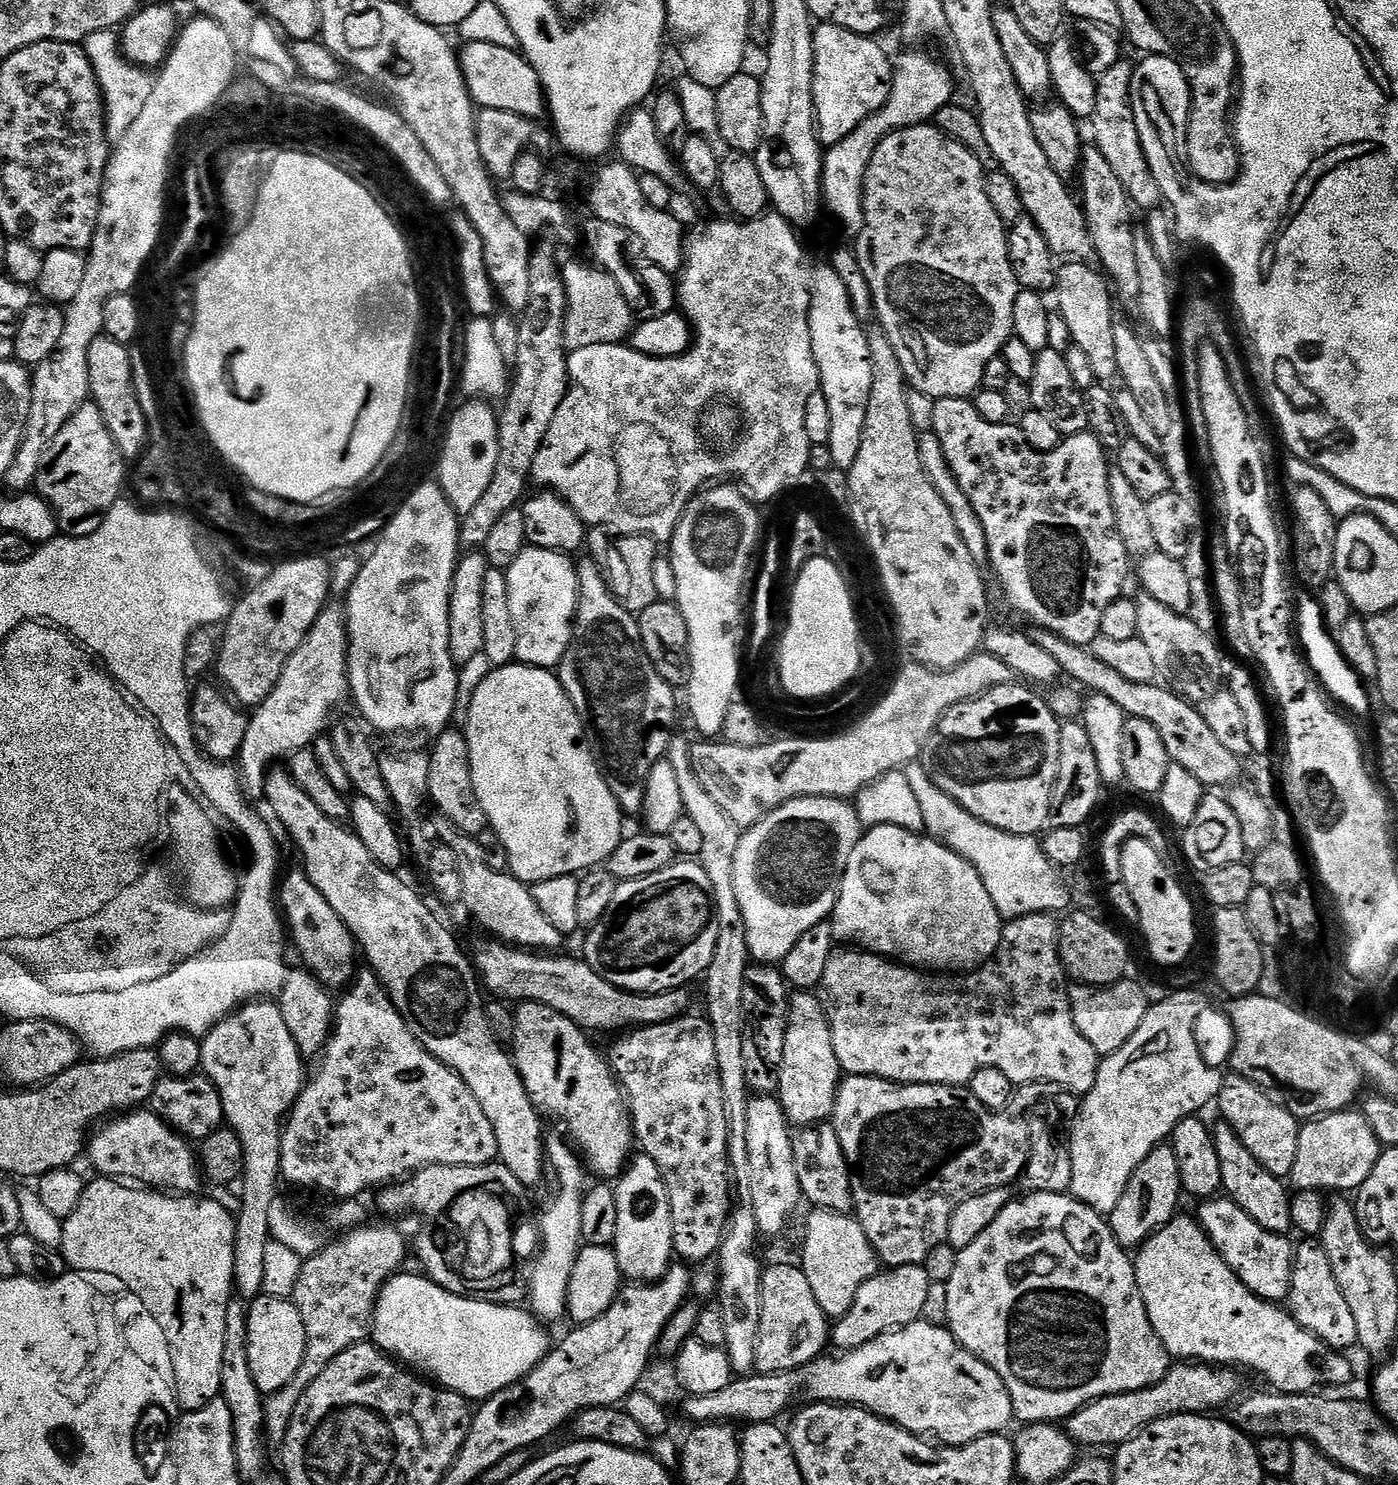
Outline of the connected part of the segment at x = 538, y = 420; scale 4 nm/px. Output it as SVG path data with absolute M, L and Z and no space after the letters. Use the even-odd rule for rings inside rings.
M544 240L533 247L530 258L530 298L518 320L520 333L514 375L510 380L506 404L504 409L499 409L496 422L498 462L494 462L494 478L490 478L490 486L486 486L474 510L459 517L461 549L483 549L487 536L506 510L517 508L529 491L534 458L538 458L538 450L544 444L550 422L554 422L554 414L558 414L558 406L562 406L562 398L566 398L568 389L568 352L564 343L567 308L562 260L556 257L555 246Z

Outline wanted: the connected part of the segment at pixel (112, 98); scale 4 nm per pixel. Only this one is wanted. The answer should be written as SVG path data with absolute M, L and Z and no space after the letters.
M113 29L88 35L83 40L82 47L95 72L97 84L104 98L108 139L115 144L123 134L126 134L135 119L142 114L147 99L153 93L155 81L145 69L139 68L125 59L119 48L119 35Z

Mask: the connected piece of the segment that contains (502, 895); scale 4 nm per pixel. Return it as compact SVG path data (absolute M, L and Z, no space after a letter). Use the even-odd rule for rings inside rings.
M440 822L436 832L439 843L443 844L454 854L454 858L458 862L458 870L462 874L462 890L464 898L463 907L468 907L468 912L489 932L489 937L495 938L497 941L503 942L509 946L515 946L525 950L556 950L563 940L566 940L565 933L554 930L551 922L546 922L546 914L542 914L542 910L538 910L538 902L534 902L532 897L532 889L529 885L523 884L512 875L511 871L495 872L490 870L490 866L486 866L486 862L482 858L482 846L479 839L475 836L465 836L463 832L453 828L447 822Z

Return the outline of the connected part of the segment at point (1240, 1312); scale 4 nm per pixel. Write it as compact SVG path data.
M1177 1214L1165 1228L1159 1228L1147 1242L1140 1245L1134 1256L1138 1290L1144 1299L1146 1314L1169 1357L1180 1362L1199 1362L1209 1366L1235 1366L1249 1368L1264 1380L1272 1383L1278 1392L1315 1393L1319 1384L1340 1388L1352 1380L1352 1364L1345 1353L1326 1346L1310 1334L1292 1317L1291 1312L1275 1303L1255 1296L1226 1266L1218 1250L1204 1233L1199 1219L1192 1220Z

